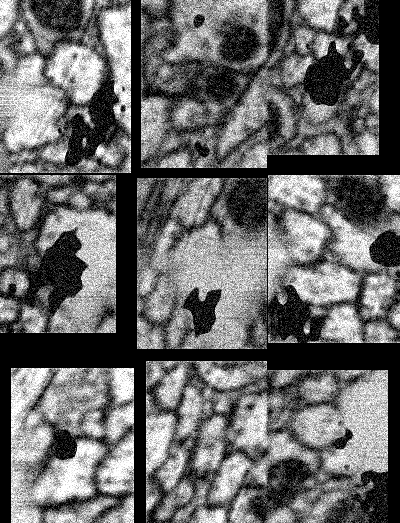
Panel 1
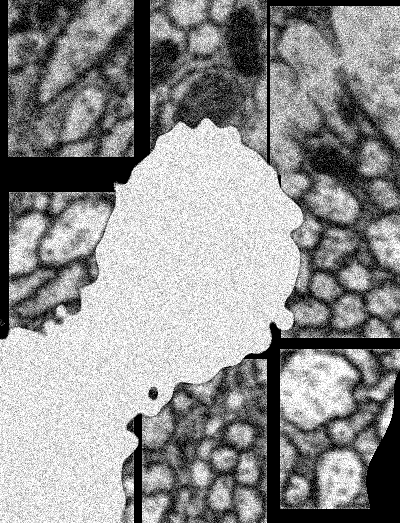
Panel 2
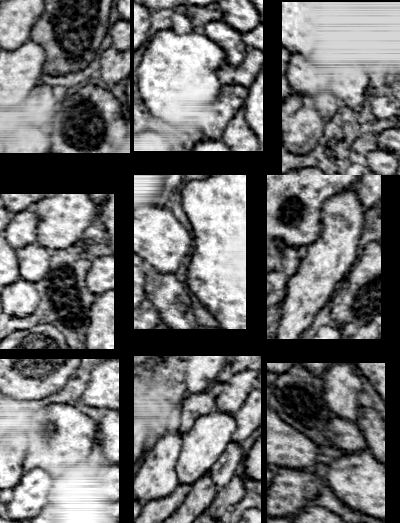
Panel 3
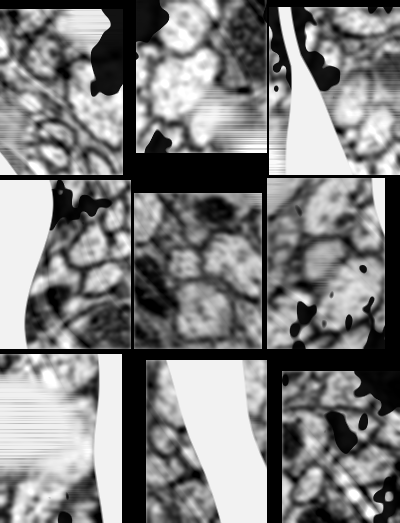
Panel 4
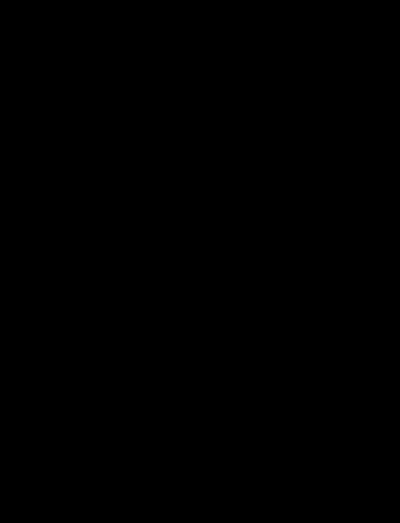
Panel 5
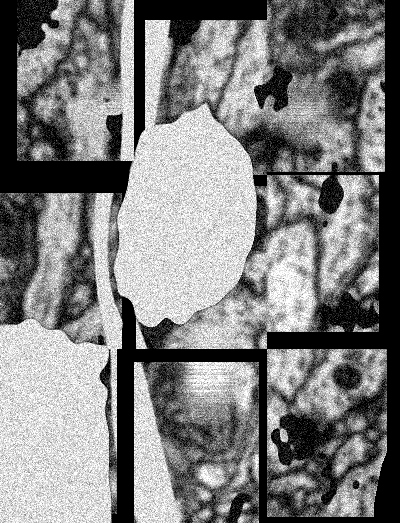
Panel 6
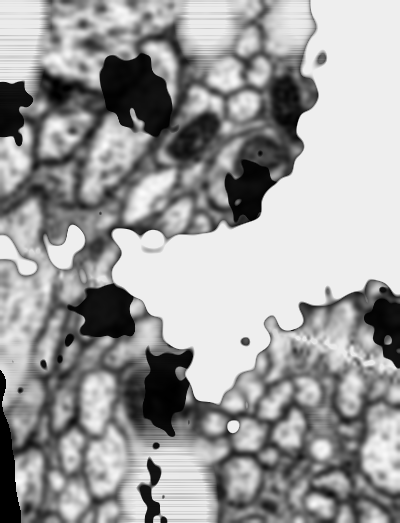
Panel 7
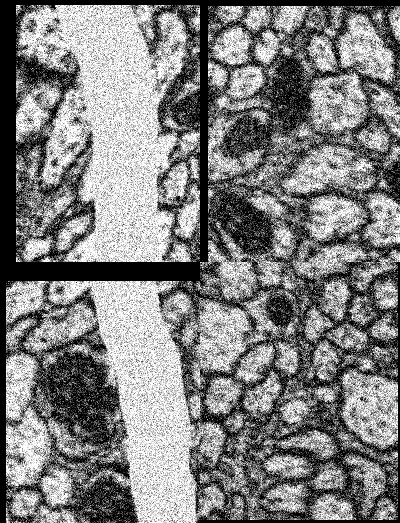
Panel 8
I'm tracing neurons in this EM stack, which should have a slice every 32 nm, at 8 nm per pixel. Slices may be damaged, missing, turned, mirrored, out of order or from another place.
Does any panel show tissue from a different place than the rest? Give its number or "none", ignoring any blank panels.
6

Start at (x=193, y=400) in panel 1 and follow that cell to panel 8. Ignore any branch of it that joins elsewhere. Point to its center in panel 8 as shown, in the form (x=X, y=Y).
(x=187, y=218)

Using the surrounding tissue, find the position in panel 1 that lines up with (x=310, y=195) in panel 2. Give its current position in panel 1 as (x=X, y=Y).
(x=334, y=244)

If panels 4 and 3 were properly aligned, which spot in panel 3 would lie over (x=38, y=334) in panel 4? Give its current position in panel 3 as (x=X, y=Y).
(x=374, y=320)

